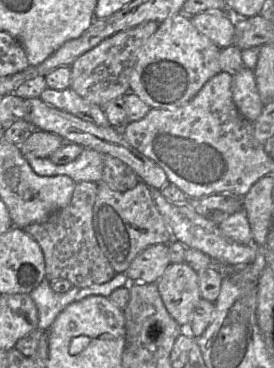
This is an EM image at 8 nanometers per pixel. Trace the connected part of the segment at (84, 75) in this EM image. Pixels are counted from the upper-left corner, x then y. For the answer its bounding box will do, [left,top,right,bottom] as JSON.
[70,21,159,107]

